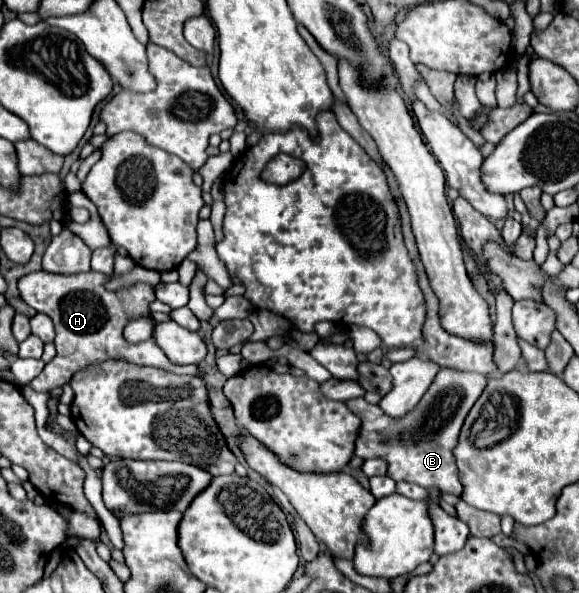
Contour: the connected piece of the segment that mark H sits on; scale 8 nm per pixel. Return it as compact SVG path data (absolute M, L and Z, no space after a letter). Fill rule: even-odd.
M33 272L19 280L21 298L37 312L47 314L55 324L55 348L57 356L45 364L43 372L29 384L37 392L49 392L51 388L65 386L75 372L103 360L127 360L139 366L155 366L175 374L198 375L198 365L171 364L157 344L127 344L123 338L123 326L137 316L149 312L149 304L155 300L155 292L149 284L135 284L117 292L107 292L103 286L109 276L99 272L63 276L51 272Z

